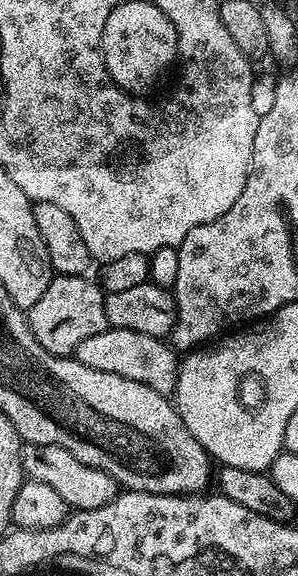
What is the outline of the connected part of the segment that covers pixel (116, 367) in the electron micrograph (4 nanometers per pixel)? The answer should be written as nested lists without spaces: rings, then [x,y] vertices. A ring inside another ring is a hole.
[[[108,327],[101,334],[93,334],[93,338],[85,338],[81,346],[74,350],[74,359],[80,360],[93,370],[105,370],[113,374],[121,374],[133,382],[141,382],[153,390],[164,394],[175,391],[175,383],[179,377],[180,357],[176,349],[166,339],[137,334],[137,330],[121,330]]]

